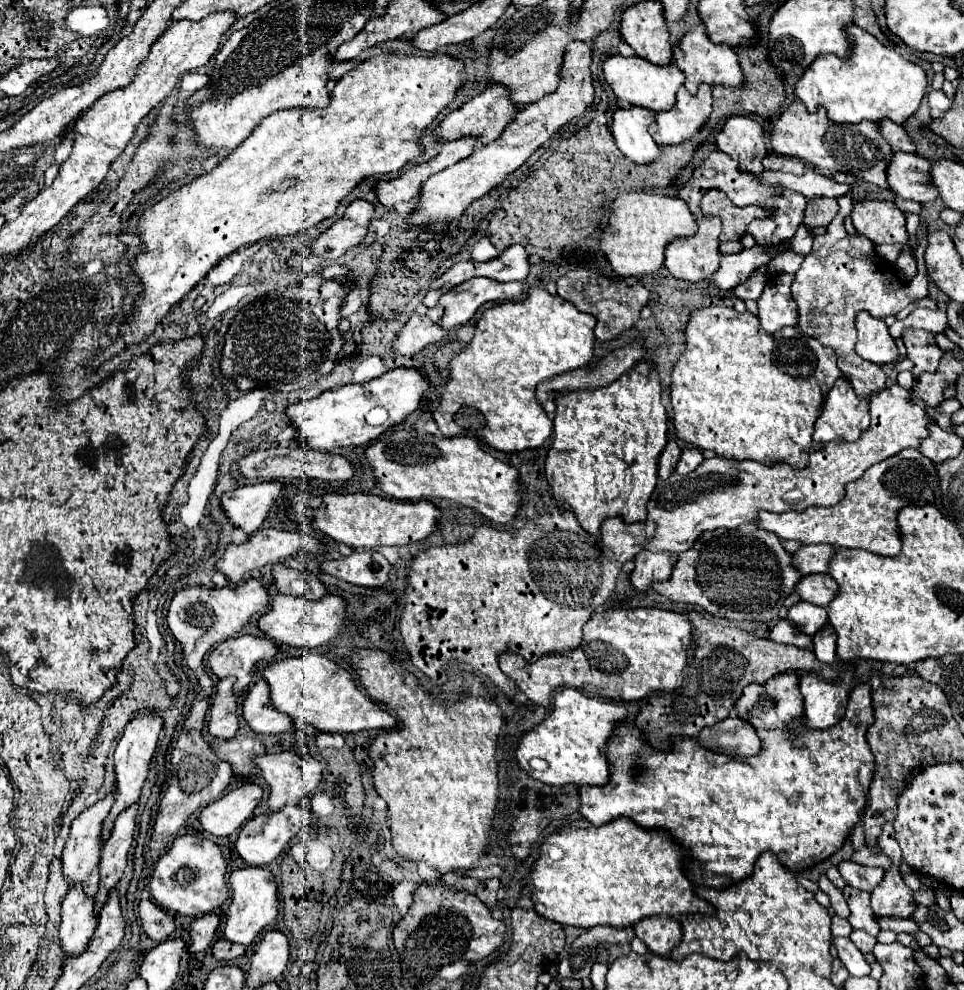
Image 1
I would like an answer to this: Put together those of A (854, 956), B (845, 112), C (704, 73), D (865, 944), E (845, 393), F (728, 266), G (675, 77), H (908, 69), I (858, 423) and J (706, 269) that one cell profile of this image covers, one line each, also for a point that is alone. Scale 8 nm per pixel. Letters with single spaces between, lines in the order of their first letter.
A
B H
C
D
E I
F
G
J

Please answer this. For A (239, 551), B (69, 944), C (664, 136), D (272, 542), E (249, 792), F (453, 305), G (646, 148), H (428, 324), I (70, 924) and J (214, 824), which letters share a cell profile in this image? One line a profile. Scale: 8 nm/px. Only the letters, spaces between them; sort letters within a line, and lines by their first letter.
A D
B I
C
E J
F
G
H

